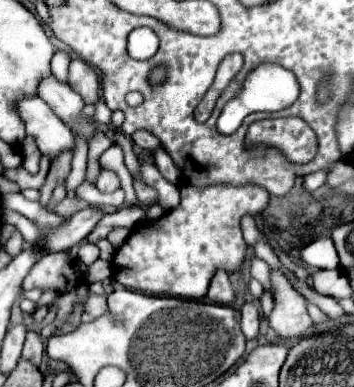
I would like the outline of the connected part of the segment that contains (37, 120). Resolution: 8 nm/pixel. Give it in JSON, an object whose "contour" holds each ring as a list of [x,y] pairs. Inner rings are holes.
{"contour":[[[40,97],[20,101],[20,117],[26,123],[28,135],[36,139],[38,149],[42,155],[50,157],[50,161],[54,161],[62,151],[74,151],[76,145],[72,131]]]}

